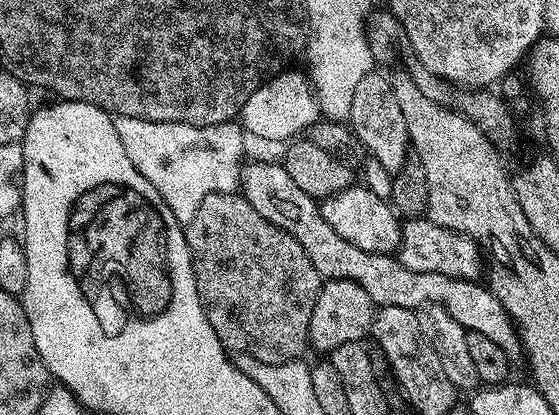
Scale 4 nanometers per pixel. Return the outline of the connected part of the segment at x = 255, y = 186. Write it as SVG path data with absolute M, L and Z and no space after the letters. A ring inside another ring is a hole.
M255 160L252 164L243 164L239 183L241 194L273 226L288 232L309 254L313 266L320 276L329 280L352 280L369 293L376 306L405 306L406 308L421 309L427 304L440 304L462 328L468 332L485 334L485 338L493 338L501 350L512 360L518 361L524 355L523 346L519 342L519 329L509 318L505 306L497 302L486 283L473 280L458 280L436 272L414 272L409 270L394 255L382 252L366 252L353 242L345 242L329 222L325 222L323 209L316 200L283 169L282 163L270 164L267 160Z

